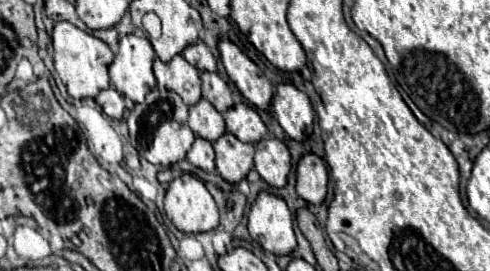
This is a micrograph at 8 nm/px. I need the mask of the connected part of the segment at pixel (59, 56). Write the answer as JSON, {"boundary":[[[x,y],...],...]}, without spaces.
{"boundary":[[[60,21],[60,23],[54,25],[52,45],[54,45],[56,71],[58,71],[60,79],[64,81],[64,85],[68,87],[70,97],[74,97],[74,99],[96,97],[102,89],[110,87],[108,65],[114,59],[114,55],[112,55],[110,47],[104,41],[100,41],[98,37],[78,29],[76,25],[72,25],[68,21]]]}

